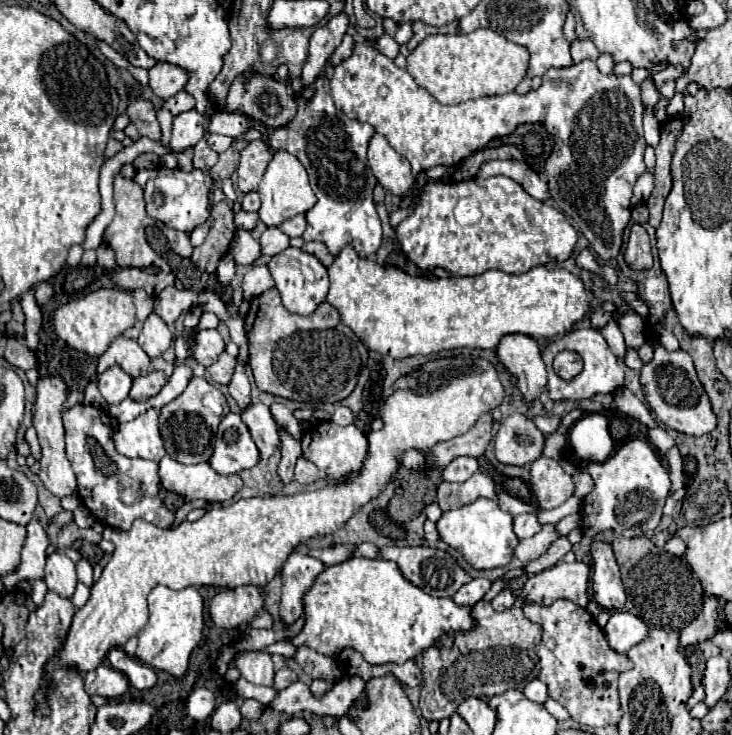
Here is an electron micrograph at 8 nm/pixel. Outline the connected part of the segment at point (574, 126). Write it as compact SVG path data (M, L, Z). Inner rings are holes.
M369 40L357 42L351 58L335 66L333 76L333 100L339 110L345 112L351 120L371 124L387 142L411 162L413 174L429 170L433 166L455 166L471 156L477 150L486 147L489 140L509 136L519 124L541 122L547 132L555 138L551 158L545 164L545 174L549 178L549 192L557 206L571 216L581 228L583 236L589 240L589 246L601 260L617 258L623 244L623 230L631 216L631 194L633 184L645 172L643 152L645 138L641 136L641 90L631 80L631 76L603 76L597 70L597 64L583 60L569 68L551 68L543 76L539 90L531 90L525 96L509 92L505 96L487 96L477 100L467 100L461 104L445 106L433 100L425 88L417 86L415 80L407 74L405 68L397 68L395 62L381 52L377 52Z

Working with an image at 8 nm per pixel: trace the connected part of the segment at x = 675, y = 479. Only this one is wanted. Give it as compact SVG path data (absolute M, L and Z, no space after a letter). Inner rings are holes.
M673 446L671 450L667 450L665 458L669 462L669 474L671 474L671 492L669 494L673 494L675 490L683 488L683 460L681 460L679 448Z

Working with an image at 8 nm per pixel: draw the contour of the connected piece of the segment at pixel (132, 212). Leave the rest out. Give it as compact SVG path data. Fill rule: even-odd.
M115 174L115 206L117 206L117 214L113 218L113 224L109 228L105 228L105 242L113 248L115 256L117 256L117 266L121 268L151 268L155 266L157 272L157 292L159 294L165 286L173 284L173 272L167 264L167 260L163 260L159 254L155 254L155 250L149 246L149 242L145 240L145 228L149 224L153 224L155 220L149 218L149 214L145 212L145 202L143 202L143 188L139 188L139 184L131 178L125 178L121 174Z

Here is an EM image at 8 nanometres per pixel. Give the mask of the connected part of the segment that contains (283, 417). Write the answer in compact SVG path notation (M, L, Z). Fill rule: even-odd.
M273 402L269 408L271 408L271 414L273 414L275 422L277 422L279 426L283 426L291 436L297 436L297 440L301 440L303 430L301 430L299 422L293 418L291 410L289 410L285 404L279 404L279 402Z

